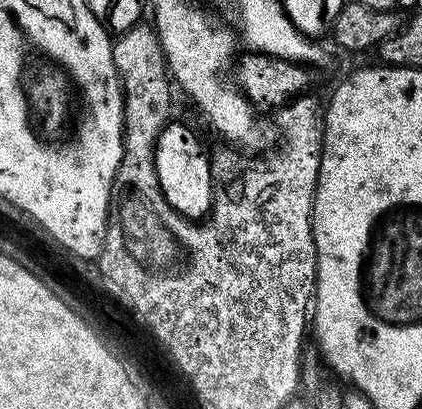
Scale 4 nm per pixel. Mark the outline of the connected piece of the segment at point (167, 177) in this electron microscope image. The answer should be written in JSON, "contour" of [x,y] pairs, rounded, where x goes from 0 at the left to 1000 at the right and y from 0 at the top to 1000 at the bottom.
{"contour":[[[398,298],[377,325],[377,342],[367,350],[367,421],[382,472],[391,472],[391,491],[400,491],[400,501],[410,501],[410,511],[443,535],[472,540],[500,511],[500,391],[493,372],[481,372],[469,335],[438,303],[415,298]]]}

